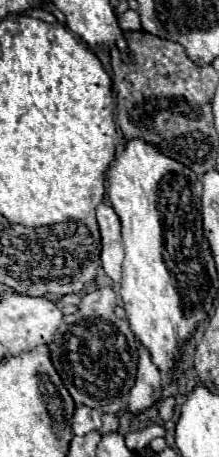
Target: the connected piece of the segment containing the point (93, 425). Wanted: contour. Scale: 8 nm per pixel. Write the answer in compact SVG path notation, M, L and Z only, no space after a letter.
M77 406L73 414L73 434L85 436L91 430L101 428L101 414L89 406Z

